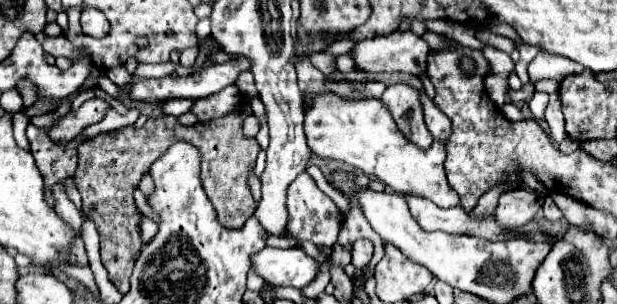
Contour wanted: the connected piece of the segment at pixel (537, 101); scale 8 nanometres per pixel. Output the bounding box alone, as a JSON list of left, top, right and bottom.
[528,91,548,119]

